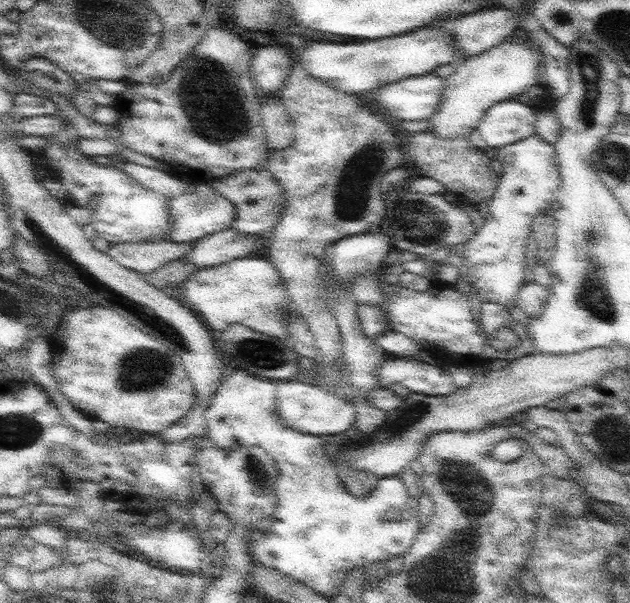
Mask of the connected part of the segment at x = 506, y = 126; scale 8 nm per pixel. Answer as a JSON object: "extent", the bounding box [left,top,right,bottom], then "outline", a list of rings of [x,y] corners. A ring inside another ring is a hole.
{"extent":[477,98,536,149],"outline":[[[514,98],[493,104],[477,130],[488,147],[500,149],[536,134],[536,122],[535,109]]]}

